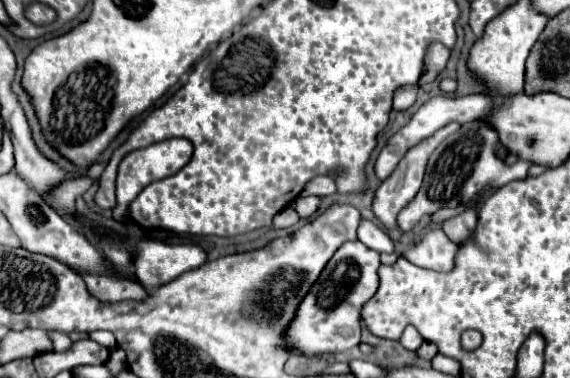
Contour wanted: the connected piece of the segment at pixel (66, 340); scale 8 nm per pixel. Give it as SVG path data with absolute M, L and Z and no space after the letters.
M50 331L48 334L53 342L54 351L56 352L66 351L72 345L72 341L67 334L56 331Z

